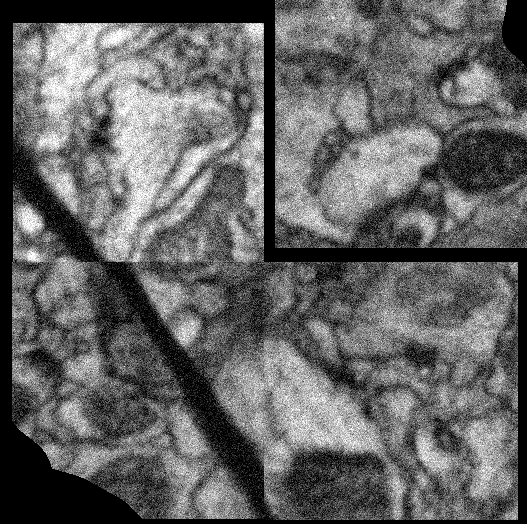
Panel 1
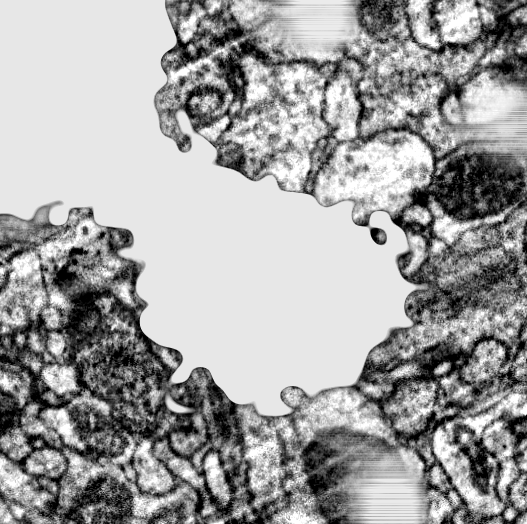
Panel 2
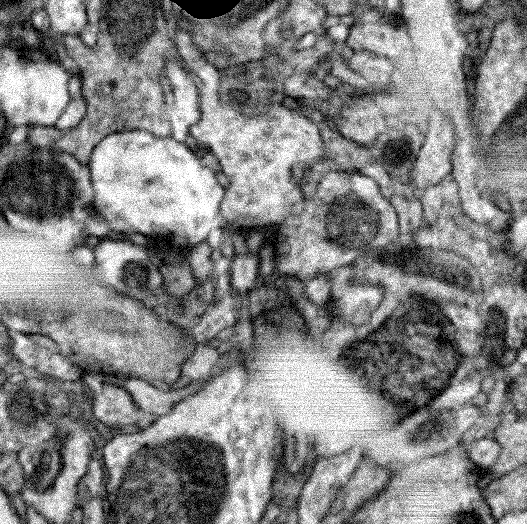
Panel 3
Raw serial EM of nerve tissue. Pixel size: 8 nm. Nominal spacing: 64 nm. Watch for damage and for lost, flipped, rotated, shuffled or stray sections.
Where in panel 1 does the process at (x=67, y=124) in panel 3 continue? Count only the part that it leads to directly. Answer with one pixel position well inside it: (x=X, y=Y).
(x=447, y=90)

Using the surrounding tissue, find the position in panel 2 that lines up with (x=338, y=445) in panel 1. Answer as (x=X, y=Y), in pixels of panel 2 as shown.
(x=350, y=424)

